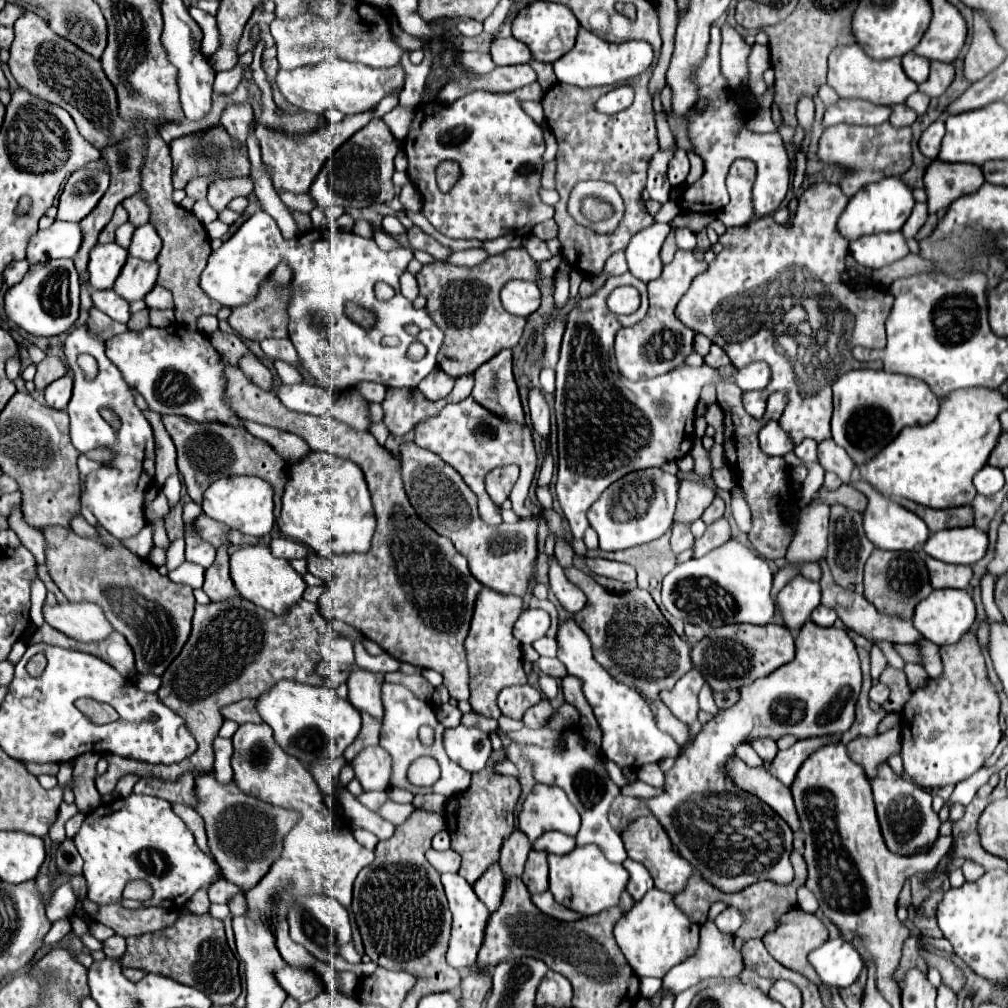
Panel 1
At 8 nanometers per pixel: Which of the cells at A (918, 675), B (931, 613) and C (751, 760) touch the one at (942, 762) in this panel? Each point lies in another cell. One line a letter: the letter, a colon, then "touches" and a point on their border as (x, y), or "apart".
A: touches (922, 685)
B: touches (956, 641)
C: apart

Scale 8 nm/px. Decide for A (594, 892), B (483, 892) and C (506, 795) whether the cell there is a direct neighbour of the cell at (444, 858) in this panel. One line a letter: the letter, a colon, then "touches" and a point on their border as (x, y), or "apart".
A: apart
B: apart
C: touches (460, 858)

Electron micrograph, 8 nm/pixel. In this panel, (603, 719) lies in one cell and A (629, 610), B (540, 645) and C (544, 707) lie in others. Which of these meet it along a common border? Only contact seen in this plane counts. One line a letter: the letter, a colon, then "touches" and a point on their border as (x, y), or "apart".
A: touches (625, 683)
B: touches (557, 646)
C: apart

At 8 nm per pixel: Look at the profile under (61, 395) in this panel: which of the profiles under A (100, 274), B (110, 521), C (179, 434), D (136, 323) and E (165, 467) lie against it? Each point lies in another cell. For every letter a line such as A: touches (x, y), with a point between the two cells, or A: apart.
A: apart
B: touches (72, 390)
C: apart
D: apart
E: apart

